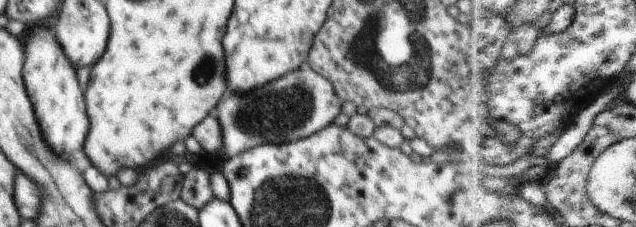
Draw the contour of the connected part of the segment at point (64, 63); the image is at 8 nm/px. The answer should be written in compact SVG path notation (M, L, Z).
M35 28L24 46L25 62L22 68L26 92L35 108L35 118L43 132L43 140L61 156L61 160L72 160L81 154L90 127L85 96L80 88L75 64L65 56L61 44L55 38L53 28Z

